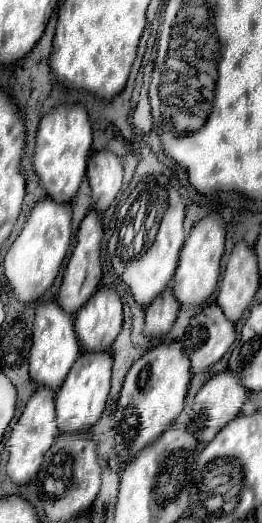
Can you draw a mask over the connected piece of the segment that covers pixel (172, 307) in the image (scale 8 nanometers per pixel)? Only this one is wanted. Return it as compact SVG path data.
M167 288L167 292L163 292L163 296L155 300L155 304L147 306L143 334L149 338L159 338L167 334L177 318L177 312L179 312L179 302L175 300L171 288Z

